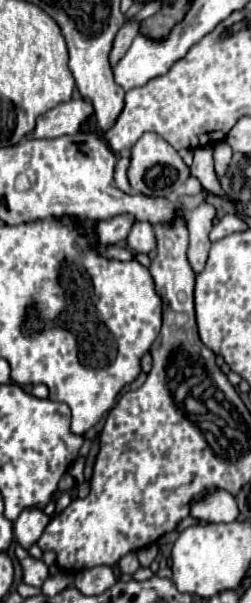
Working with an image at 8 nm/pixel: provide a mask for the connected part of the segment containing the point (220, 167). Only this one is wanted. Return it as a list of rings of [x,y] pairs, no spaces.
[[[225,142],[215,146],[213,158],[215,158],[215,172],[217,172],[217,176],[223,176],[223,174],[225,174],[227,164],[229,164],[229,160],[231,160],[231,154],[233,154],[233,150],[231,150]]]

